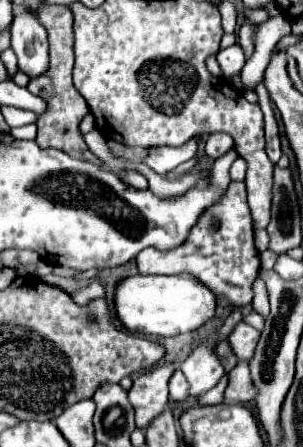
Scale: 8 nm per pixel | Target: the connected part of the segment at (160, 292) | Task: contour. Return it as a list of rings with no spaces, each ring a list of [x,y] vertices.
[[[128,276],[116,284],[114,306],[120,324],[134,334],[144,336],[178,336],[200,328],[206,320],[214,318],[214,294],[194,276]]]

